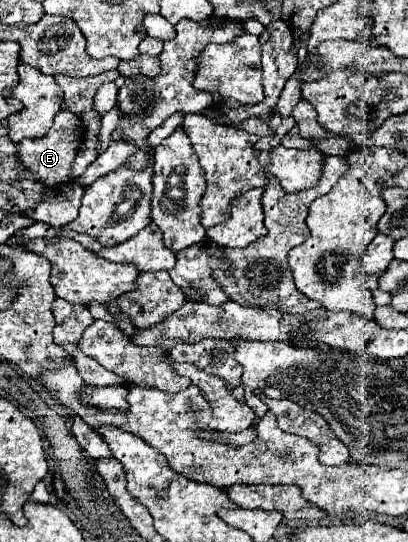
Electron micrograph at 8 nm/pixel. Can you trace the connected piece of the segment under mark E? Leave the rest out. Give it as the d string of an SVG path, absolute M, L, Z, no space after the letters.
M59 112L55 116L55 122L51 130L41 136L41 138L27 138L21 144L17 144L17 154L27 170L31 170L45 186L55 186L67 180L71 164L81 148L81 138L83 138L83 126L81 120L71 114L71 112Z

